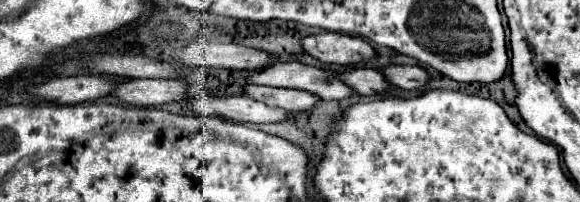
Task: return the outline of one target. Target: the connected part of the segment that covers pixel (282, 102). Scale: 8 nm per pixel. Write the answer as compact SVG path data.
M249 84L245 88L245 94L269 106L285 108L287 112L305 112L309 108L315 108L315 104L319 102L319 98L313 96L311 92L301 92L293 88L271 88L271 86L261 86L261 84Z

